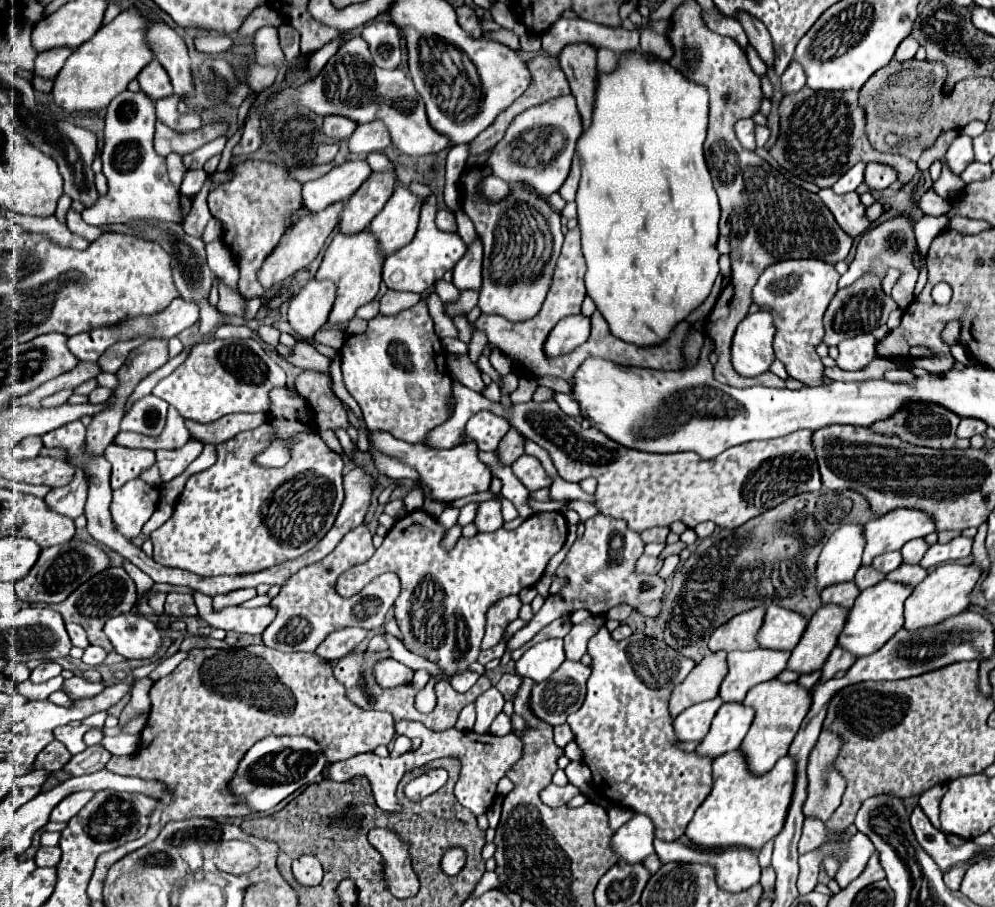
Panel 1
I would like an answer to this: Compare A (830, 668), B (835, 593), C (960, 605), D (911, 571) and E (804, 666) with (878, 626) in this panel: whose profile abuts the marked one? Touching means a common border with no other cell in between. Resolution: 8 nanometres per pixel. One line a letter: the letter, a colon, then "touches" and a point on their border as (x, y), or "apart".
A: touches (846, 650)
B: touches (854, 601)
C: touches (903, 607)
D: touches (899, 582)
E: touches (842, 627)

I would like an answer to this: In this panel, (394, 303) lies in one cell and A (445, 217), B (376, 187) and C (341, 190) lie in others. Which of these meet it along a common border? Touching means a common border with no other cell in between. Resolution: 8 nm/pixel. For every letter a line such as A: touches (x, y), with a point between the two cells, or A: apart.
A: apart
B: apart
C: apart

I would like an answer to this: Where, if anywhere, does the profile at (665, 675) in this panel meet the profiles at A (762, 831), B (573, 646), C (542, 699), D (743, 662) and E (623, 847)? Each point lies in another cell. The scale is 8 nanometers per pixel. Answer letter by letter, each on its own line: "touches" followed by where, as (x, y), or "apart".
A: touches (704, 799)
B: touches (591, 636)
C: touches (584, 697)
D: apart
E: touches (650, 820)

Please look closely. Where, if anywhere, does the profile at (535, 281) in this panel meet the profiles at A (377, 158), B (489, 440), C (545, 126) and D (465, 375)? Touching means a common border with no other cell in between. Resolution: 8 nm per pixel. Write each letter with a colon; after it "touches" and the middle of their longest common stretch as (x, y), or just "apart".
A: apart
B: apart
C: touches (530, 190)
D: apart

